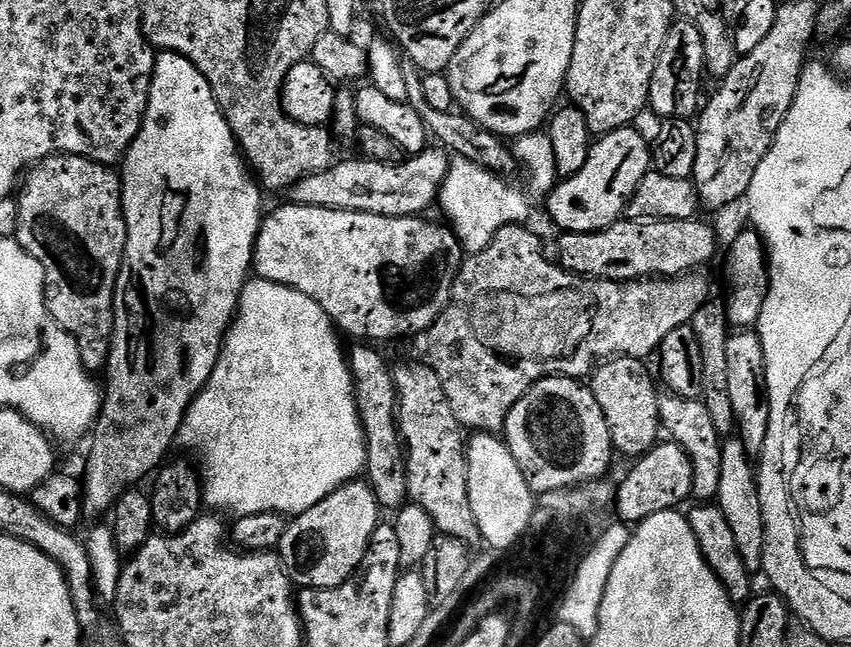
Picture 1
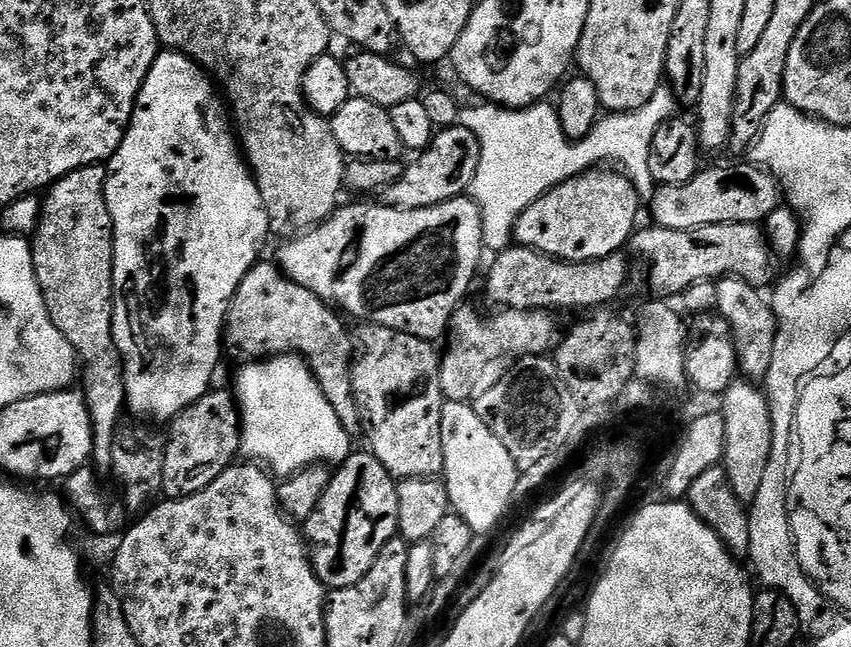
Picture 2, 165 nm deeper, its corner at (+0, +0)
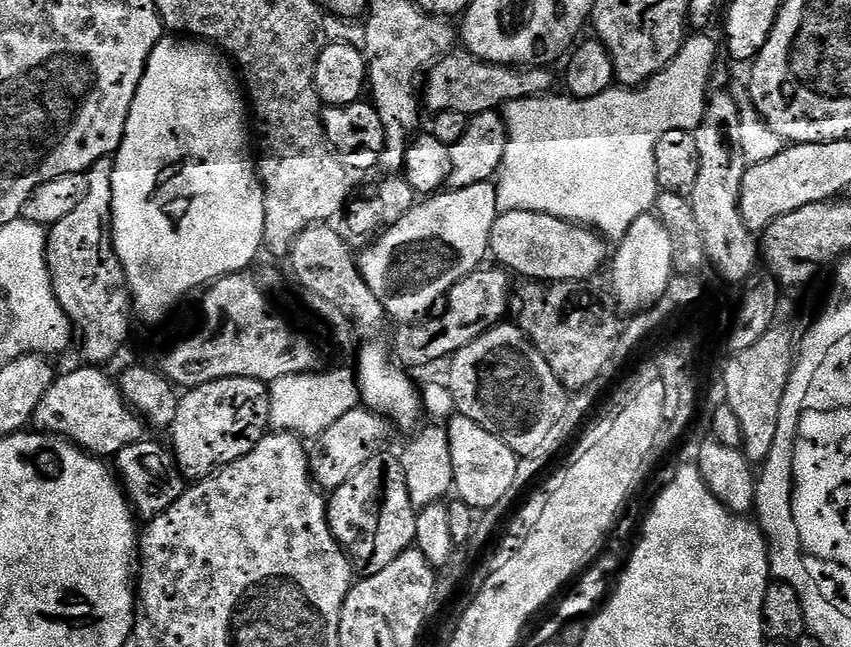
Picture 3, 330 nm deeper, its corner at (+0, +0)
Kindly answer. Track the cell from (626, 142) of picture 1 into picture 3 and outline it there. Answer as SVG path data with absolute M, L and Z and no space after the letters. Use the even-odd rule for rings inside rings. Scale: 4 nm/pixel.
M500 212L490 230L490 256L509 273L517 272L528 282L574 280L588 282L610 256L605 237L562 218L544 216L541 212Z

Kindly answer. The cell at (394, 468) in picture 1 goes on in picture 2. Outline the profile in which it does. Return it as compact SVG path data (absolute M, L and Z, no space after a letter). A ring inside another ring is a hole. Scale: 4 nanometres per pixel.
M257 262L242 278L238 290L228 306L228 319L226 321L226 340L233 344L244 358L256 358L261 354L292 353L303 358L308 367L312 369L313 376L320 383L321 390L326 394L330 406L338 414L342 426L348 431L349 437L356 438L362 432L362 417L360 407L356 401L356 391L352 388L352 368L354 365L354 340L348 337L344 324L339 320L337 309L333 305L324 303L318 294L306 290L284 273L279 263L264 264Z

